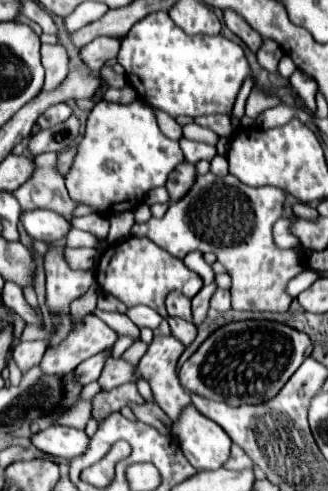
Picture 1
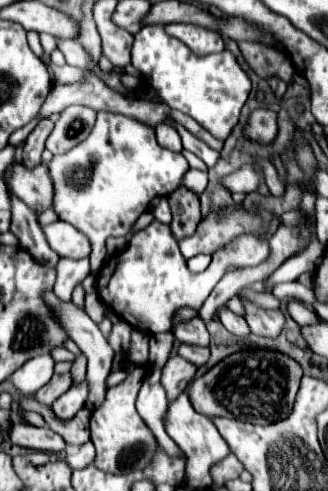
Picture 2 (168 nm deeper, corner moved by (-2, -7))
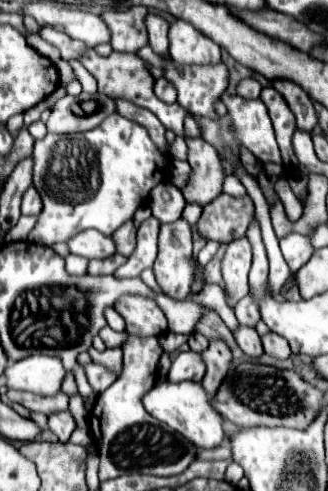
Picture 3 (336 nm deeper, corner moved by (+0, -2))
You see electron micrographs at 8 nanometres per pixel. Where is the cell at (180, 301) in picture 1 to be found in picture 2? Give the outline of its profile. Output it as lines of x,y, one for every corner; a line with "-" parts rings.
195,317
195,319
187,321
187,323
177,325
177,329
175,329
173,333
175,333
175,339
177,339
179,343
203,345
203,347
209,345
209,333
207,333
207,329
205,329
205,323
203,323
199,317

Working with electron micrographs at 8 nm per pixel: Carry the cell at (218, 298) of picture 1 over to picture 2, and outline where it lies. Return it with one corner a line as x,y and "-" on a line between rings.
229,309
221,311
221,323
225,325
227,331
231,331
233,335
237,335
237,337
241,337
241,339
247,339
249,333
251,333
249,327
247,327
247,321
245,321
243,317
235,315
235,313
229,311

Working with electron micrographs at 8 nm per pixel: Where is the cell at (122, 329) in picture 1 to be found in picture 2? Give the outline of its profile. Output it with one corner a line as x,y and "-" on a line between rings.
139,329
131,331
131,349
127,351
125,365
123,365
127,377
119,385
107,389
103,405
93,409
93,413
91,413
91,441
97,449
95,467
99,467
105,473
123,475
127,469
135,471
135,469
147,467
147,463
151,463
155,453
161,451
155,435
151,433
151,429
147,427
147,423
139,417
139,413
135,409
135,399
137,399
139,387
149,369
149,340
150,335
147,333
143,333

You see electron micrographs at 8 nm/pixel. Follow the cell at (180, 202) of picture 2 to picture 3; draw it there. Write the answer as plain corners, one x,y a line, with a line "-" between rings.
185,218
171,224
161,224
159,232
159,256
153,272
169,298
183,300
191,294
193,270
191,270
191,226

